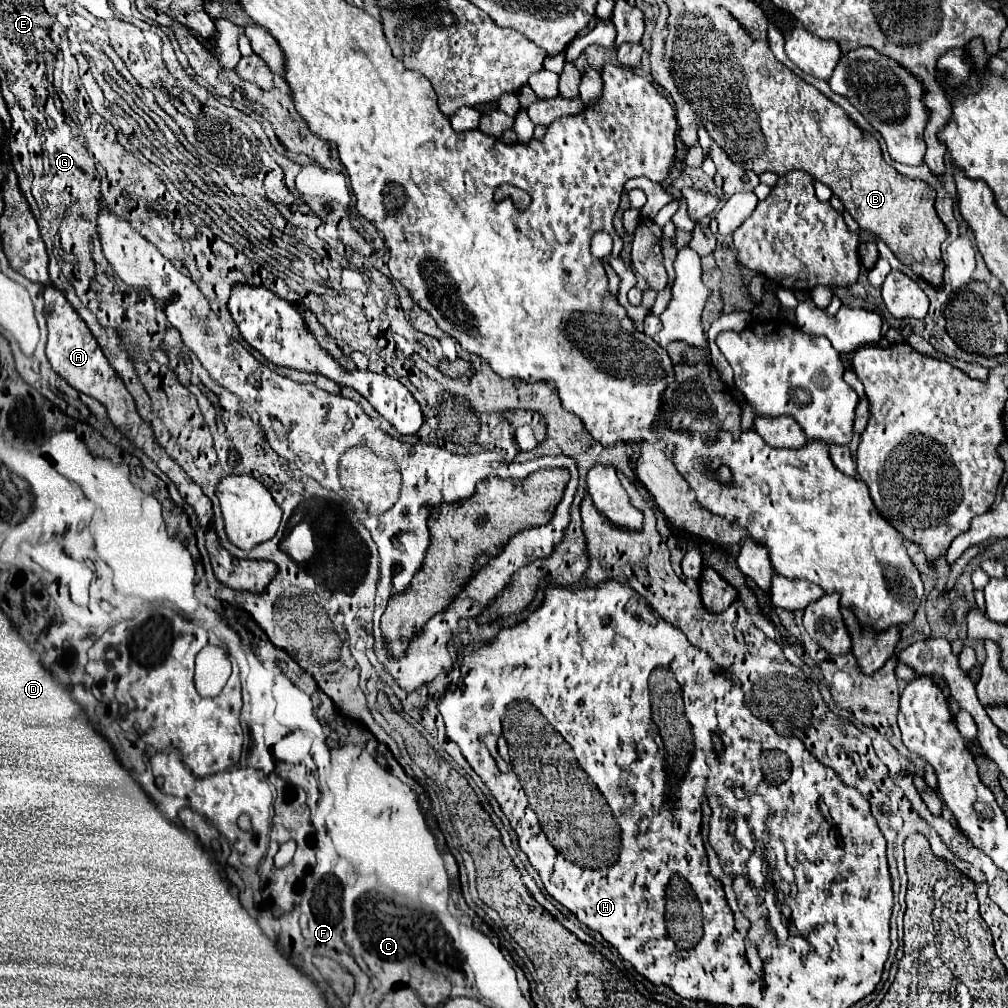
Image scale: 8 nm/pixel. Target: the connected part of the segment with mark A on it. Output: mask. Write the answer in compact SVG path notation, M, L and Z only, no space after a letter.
M49 288L45 290L45 316L47 316L47 328L49 328L49 338L47 338L47 358L53 366L53 370L67 380L75 390L95 398L101 402L101 396L109 396L111 400L127 400L133 398L123 380L117 376L117 372L109 366L107 358L103 356L95 336L91 334L91 330L85 326L85 322L79 318L79 314L75 312L75 308L67 302L67 298L55 290Z

